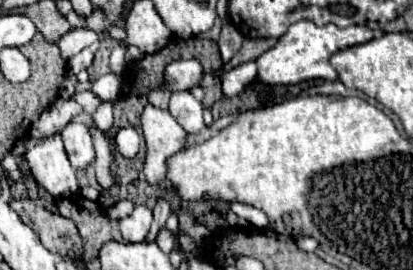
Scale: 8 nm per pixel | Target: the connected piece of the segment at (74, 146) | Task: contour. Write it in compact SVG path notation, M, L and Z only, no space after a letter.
M70 121L70 125L66 125L66 129L62 131L62 141L74 169L86 169L88 165L92 165L96 153L94 153L90 129L84 123Z

